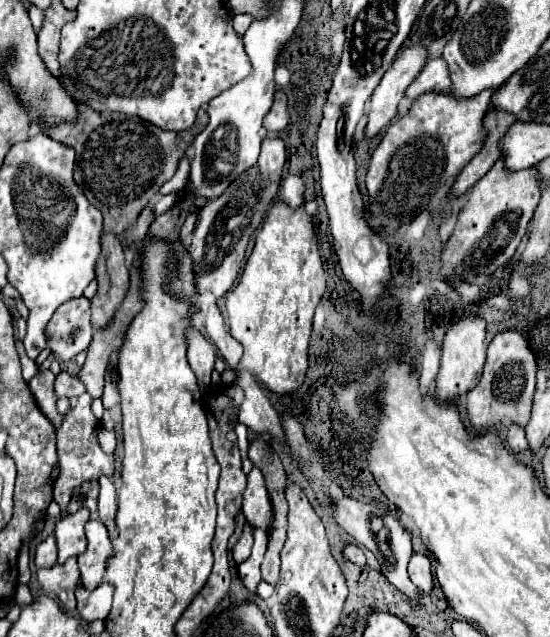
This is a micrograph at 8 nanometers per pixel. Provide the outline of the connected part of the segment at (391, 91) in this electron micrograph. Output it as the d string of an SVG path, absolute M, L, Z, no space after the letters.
M410 44L400 52L400 56L392 62L380 84L376 86L370 98L370 112L366 124L366 138L372 140L384 126L392 122L396 116L398 102L402 100L406 88L420 74L428 60L428 52L420 44Z

